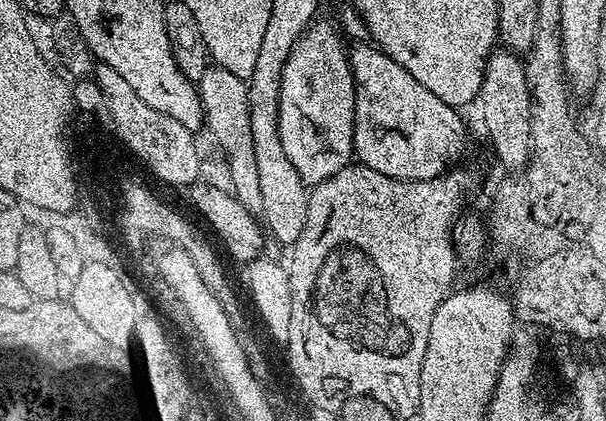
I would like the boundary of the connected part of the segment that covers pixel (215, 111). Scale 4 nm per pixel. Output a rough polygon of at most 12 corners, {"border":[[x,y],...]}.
{"border":[[209,65],[206,131],[237,200],[216,187],[196,207],[242,265],[261,258],[262,205],[248,85]]}

